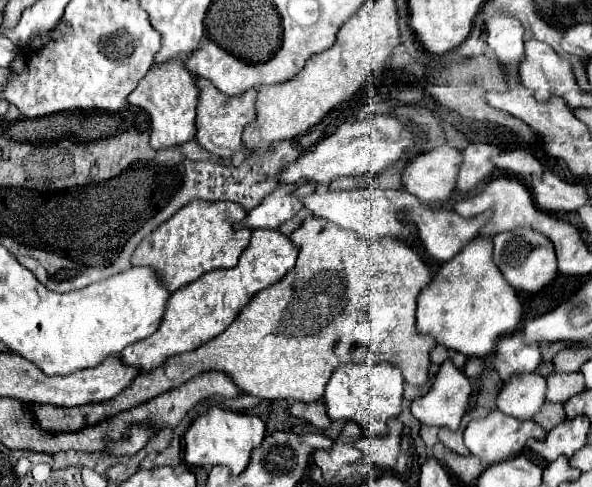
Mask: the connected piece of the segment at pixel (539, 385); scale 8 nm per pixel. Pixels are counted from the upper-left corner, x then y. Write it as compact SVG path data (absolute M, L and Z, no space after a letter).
M539 373L515 375L511 377L503 391L497 397L497 409L515 419L533 419L543 403L547 393L547 379Z

